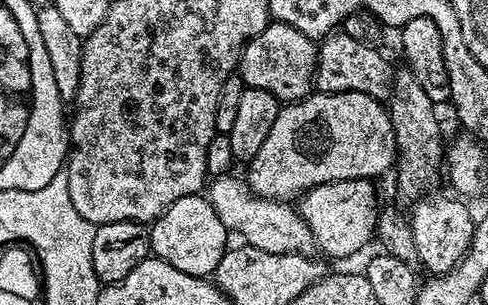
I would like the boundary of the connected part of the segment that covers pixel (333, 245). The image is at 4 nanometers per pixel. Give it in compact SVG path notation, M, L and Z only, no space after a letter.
M369 178L329 182L307 190L297 199L298 216L308 224L319 251L323 250L330 258L350 258L375 241L380 203L374 195L374 186Z

